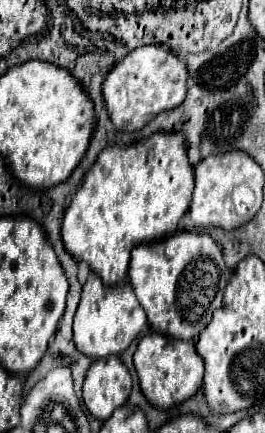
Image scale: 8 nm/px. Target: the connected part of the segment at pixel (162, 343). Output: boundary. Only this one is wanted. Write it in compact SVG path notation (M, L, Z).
M150 332L138 342L138 348L134 352L134 366L140 378L142 394L158 410L168 410L176 404L182 404L184 400L192 398L202 386L204 362L196 352L192 340L186 342L178 338L166 338L158 332Z

